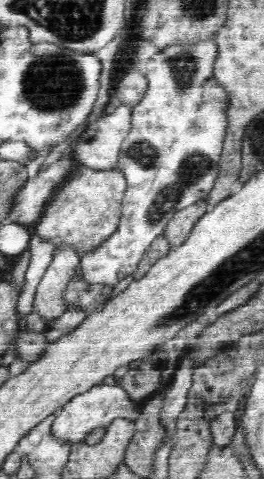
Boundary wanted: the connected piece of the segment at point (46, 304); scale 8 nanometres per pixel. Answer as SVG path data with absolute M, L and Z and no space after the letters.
M71 247L55 249L52 263L42 276L33 299L33 310L46 323L44 331L52 327L54 321L67 310L61 301L61 294L64 293L65 286L73 277L73 273L79 272L80 263L81 255Z

